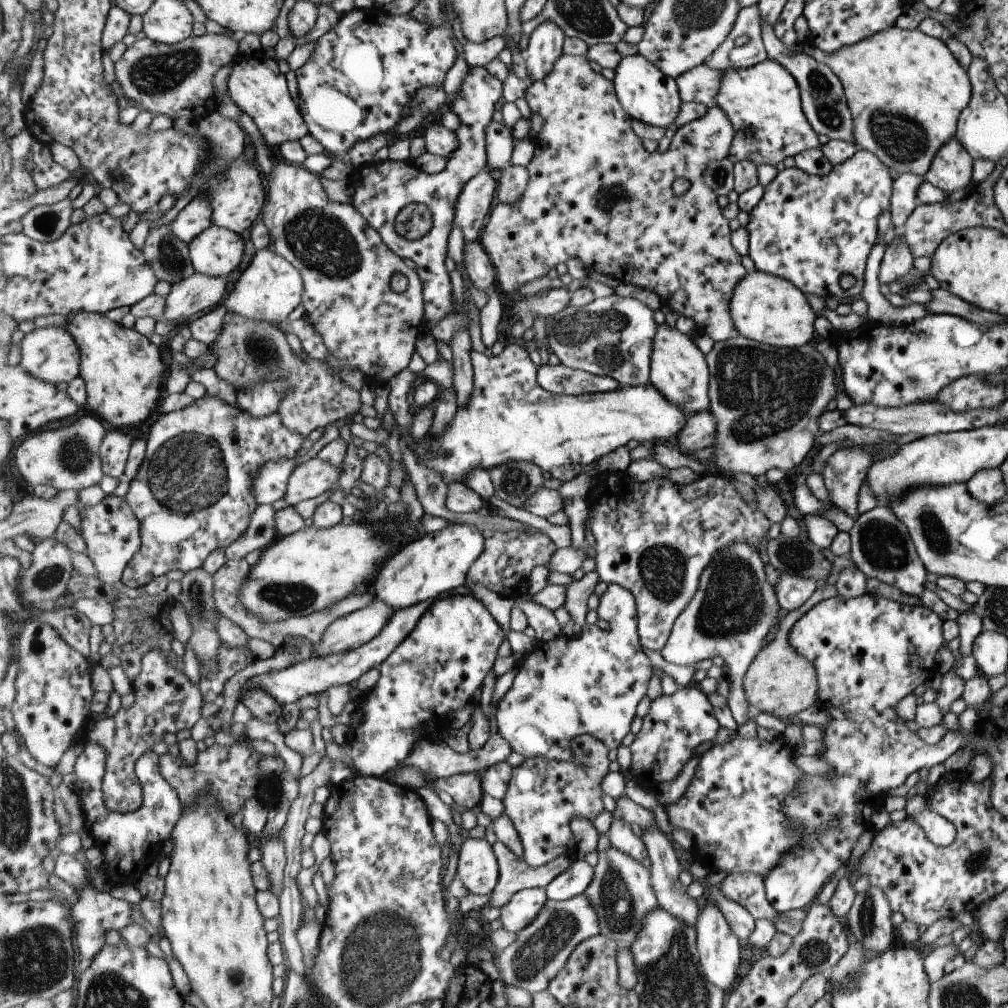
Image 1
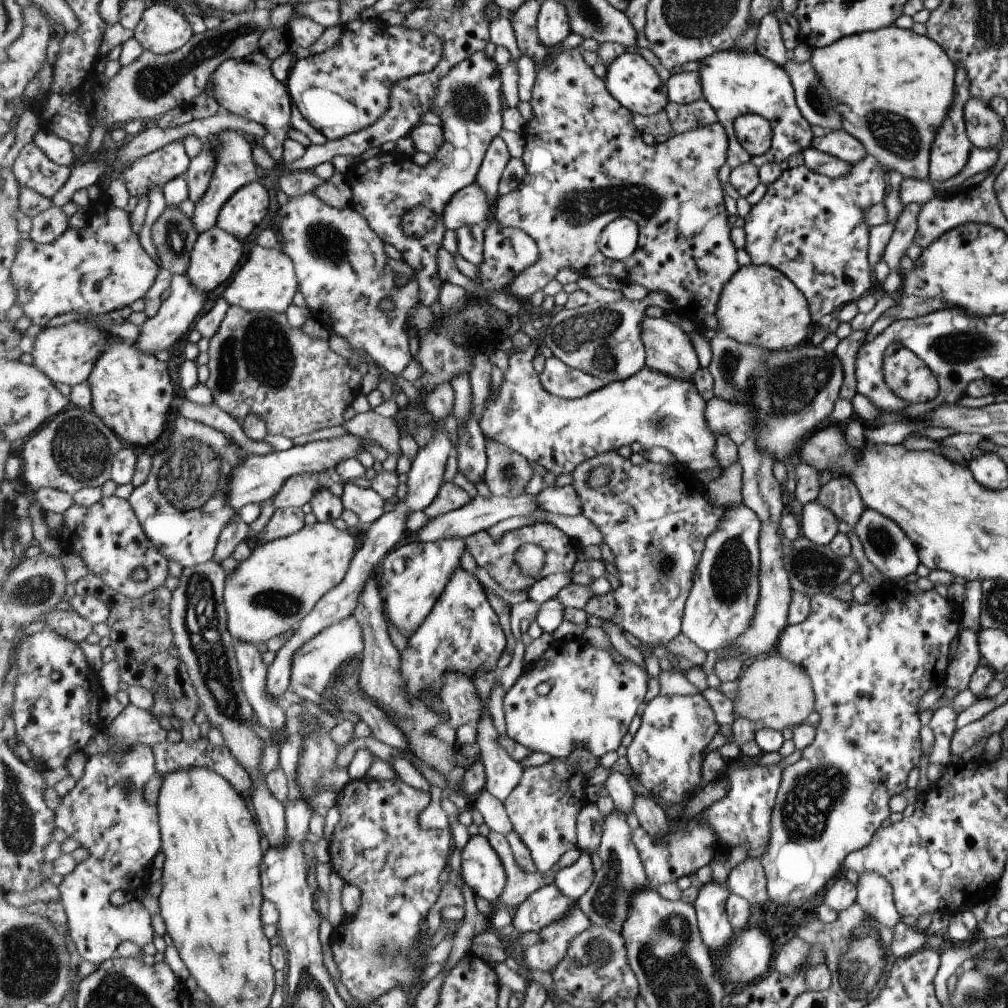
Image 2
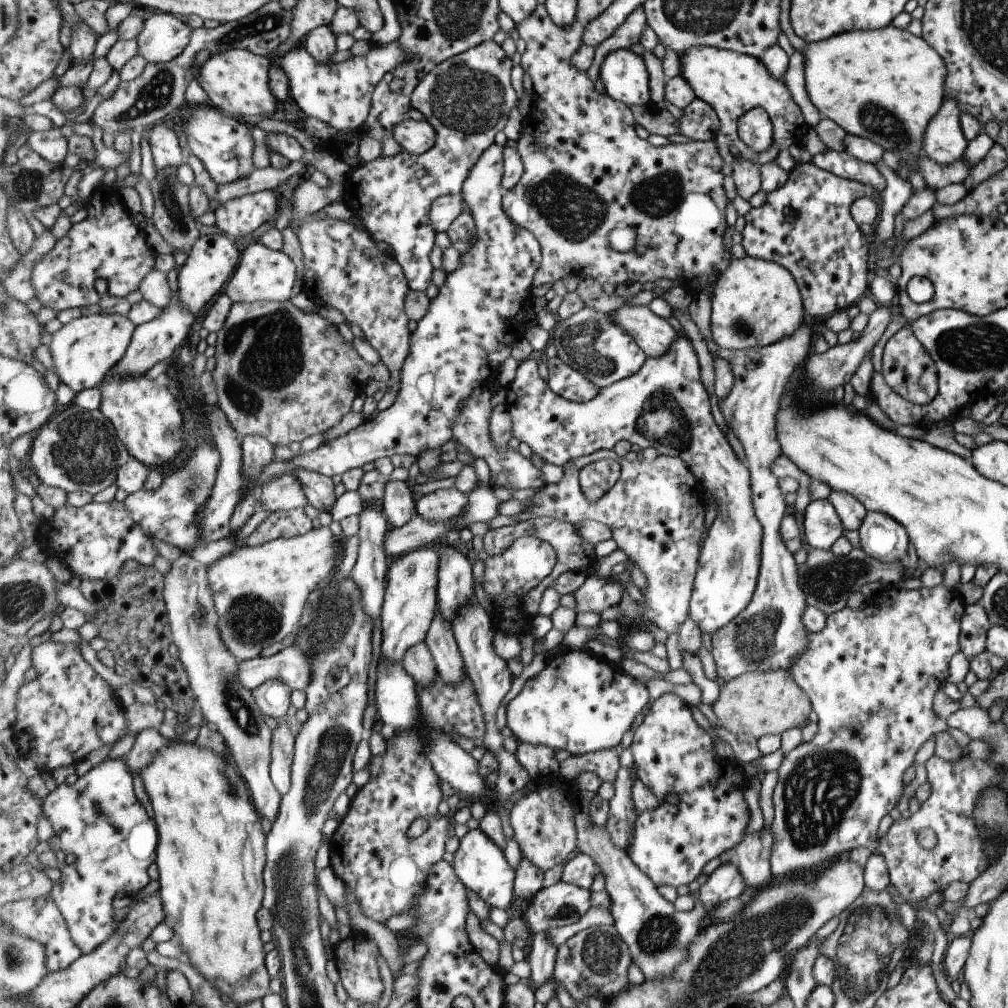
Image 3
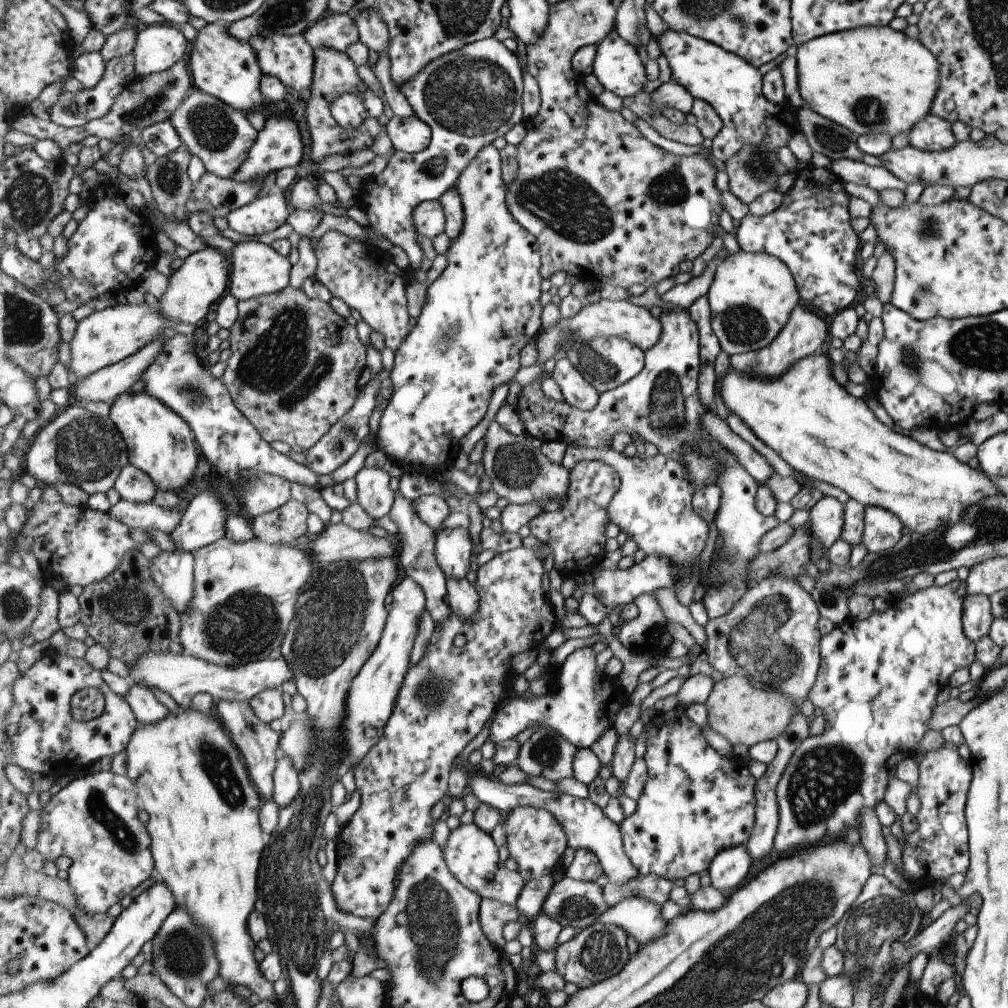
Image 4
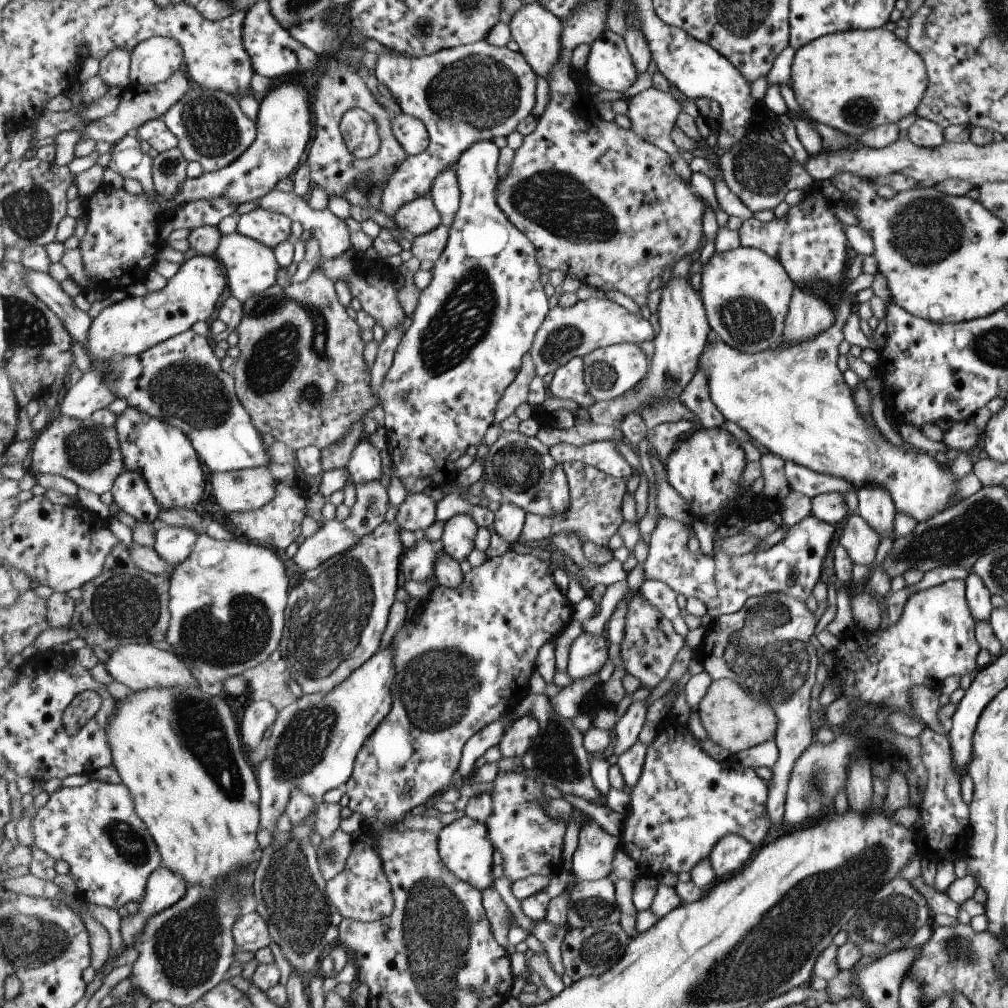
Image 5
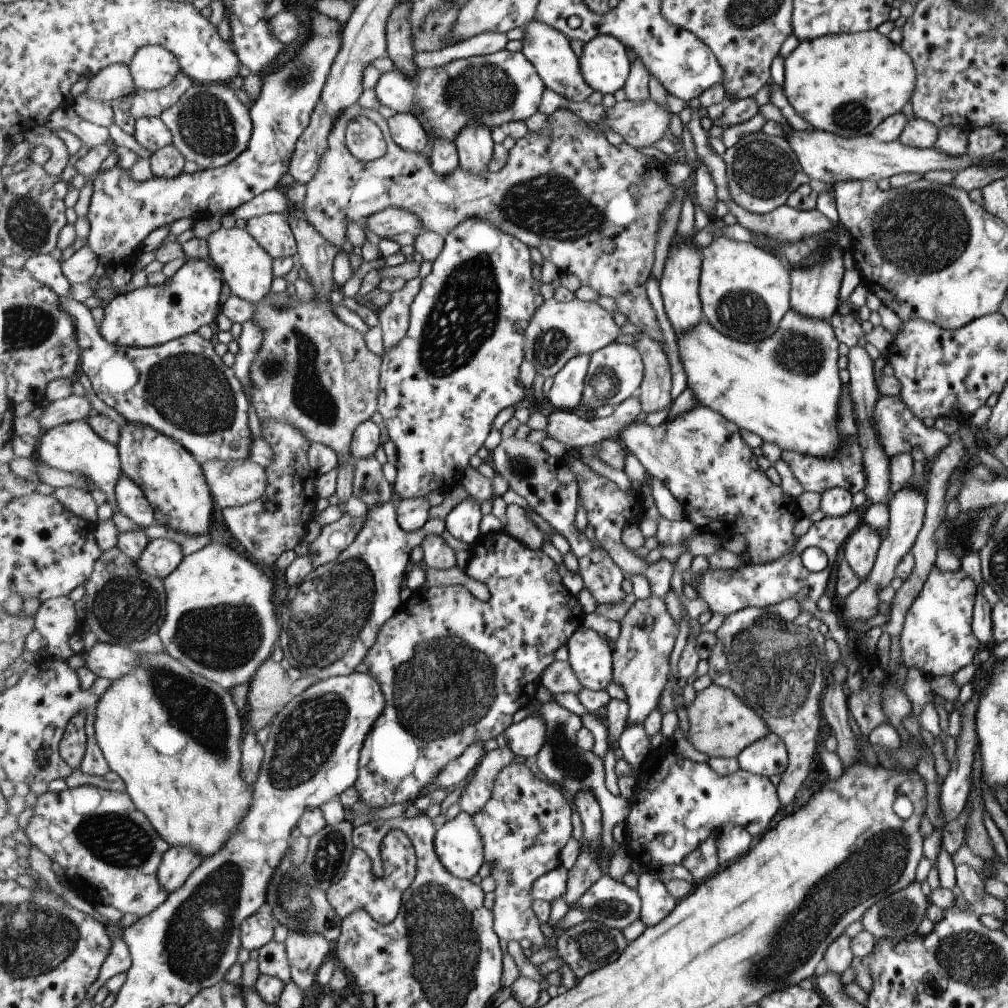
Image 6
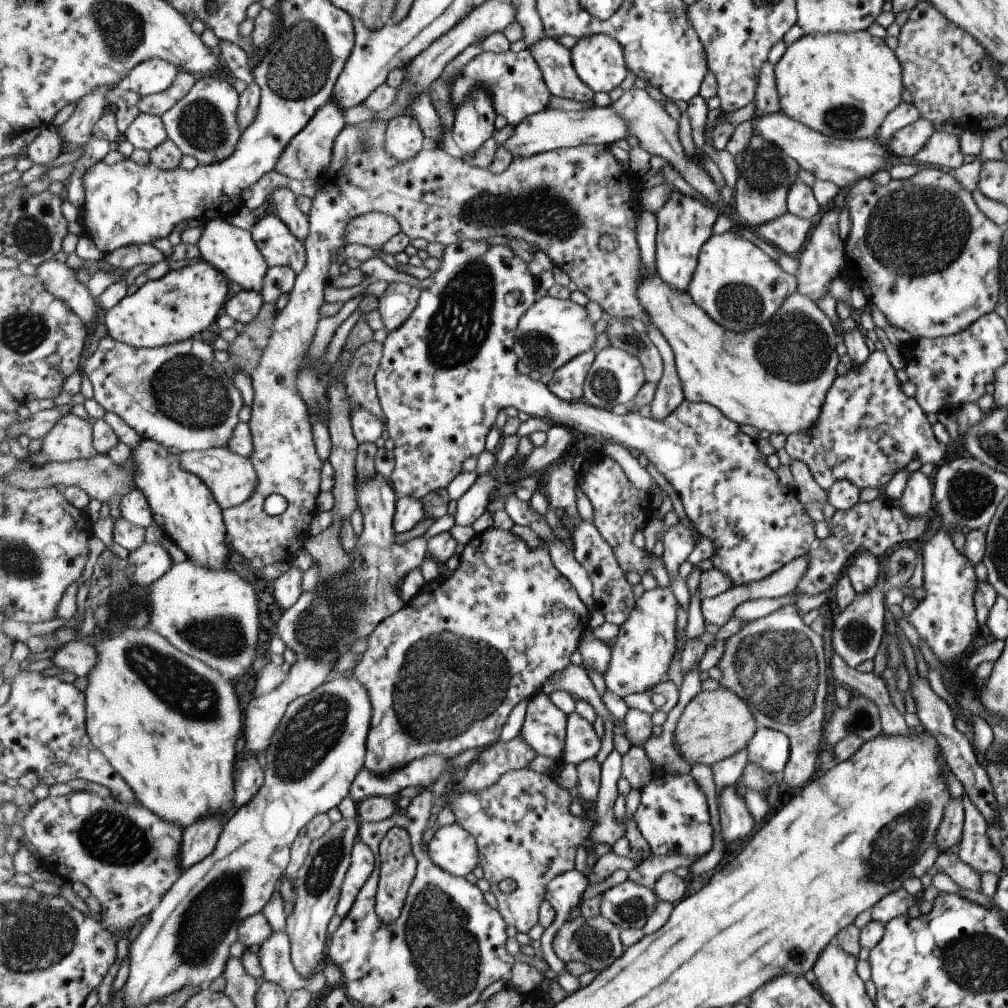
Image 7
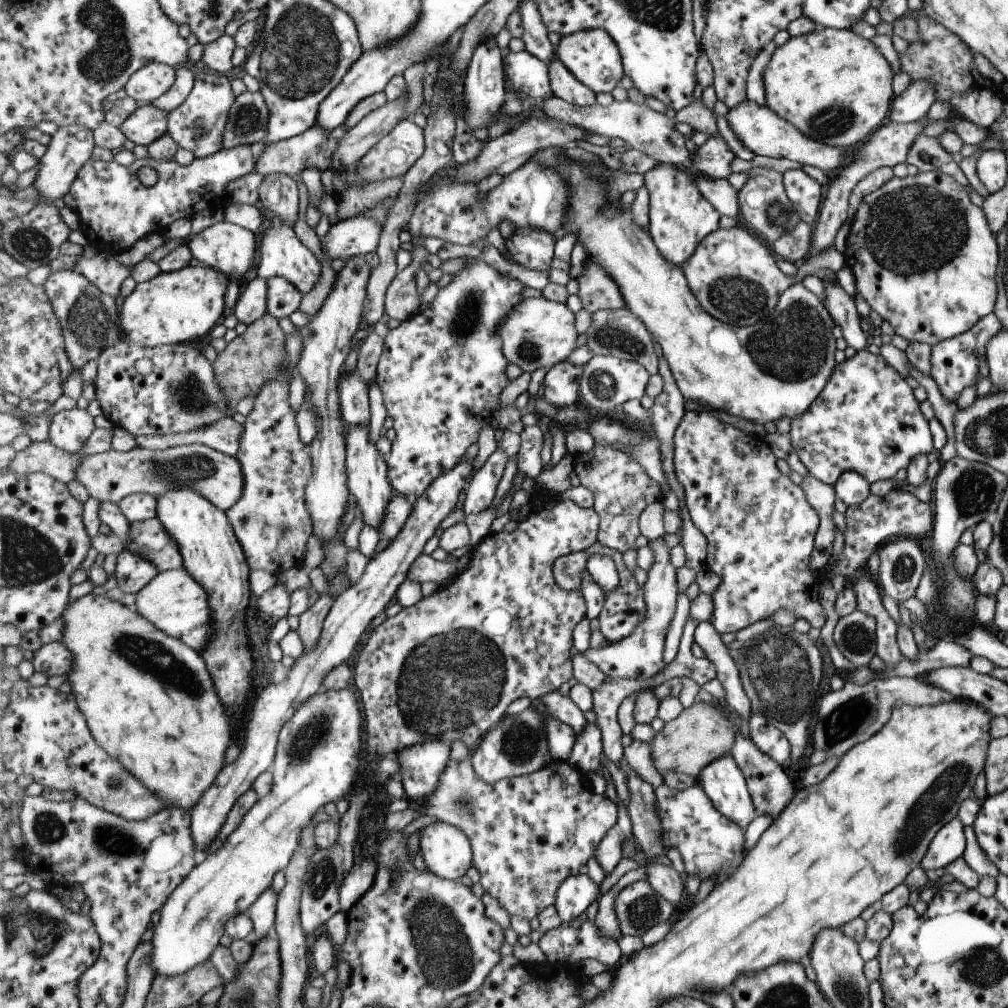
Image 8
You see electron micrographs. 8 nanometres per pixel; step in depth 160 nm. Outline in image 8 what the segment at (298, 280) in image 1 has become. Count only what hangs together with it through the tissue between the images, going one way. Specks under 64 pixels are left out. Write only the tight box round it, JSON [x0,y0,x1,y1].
[187,220,257,280]

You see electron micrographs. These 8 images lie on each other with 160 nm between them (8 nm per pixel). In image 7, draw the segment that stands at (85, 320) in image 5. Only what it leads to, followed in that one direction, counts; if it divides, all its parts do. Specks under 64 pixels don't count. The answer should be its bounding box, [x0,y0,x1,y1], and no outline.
[81,334,245,453]

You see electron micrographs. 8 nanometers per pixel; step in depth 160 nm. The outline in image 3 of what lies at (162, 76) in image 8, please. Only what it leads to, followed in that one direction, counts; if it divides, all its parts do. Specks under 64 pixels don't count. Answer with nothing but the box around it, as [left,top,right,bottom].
[137,13,193,64]

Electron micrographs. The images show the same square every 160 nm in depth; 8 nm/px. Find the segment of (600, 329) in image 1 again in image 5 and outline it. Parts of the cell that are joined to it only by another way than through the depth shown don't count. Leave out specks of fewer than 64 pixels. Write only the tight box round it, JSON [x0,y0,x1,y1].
[583,343,650,402]

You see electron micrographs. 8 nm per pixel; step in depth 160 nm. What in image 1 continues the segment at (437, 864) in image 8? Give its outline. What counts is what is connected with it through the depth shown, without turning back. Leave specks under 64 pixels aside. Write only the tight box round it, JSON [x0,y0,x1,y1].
[458,838,500,896]

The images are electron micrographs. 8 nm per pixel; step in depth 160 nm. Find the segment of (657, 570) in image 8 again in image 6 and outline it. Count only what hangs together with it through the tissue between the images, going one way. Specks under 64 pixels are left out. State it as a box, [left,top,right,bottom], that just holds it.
[613,596,680,724]

